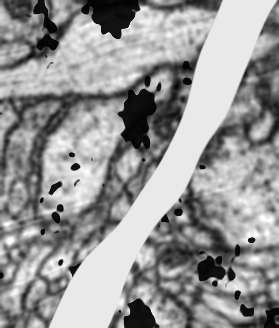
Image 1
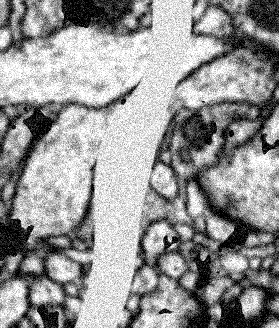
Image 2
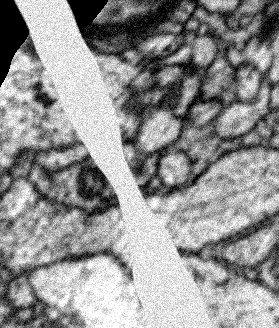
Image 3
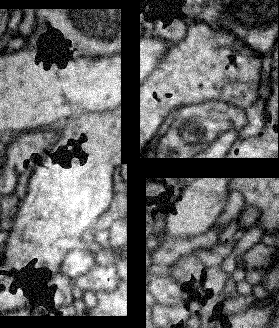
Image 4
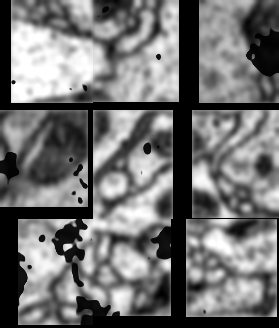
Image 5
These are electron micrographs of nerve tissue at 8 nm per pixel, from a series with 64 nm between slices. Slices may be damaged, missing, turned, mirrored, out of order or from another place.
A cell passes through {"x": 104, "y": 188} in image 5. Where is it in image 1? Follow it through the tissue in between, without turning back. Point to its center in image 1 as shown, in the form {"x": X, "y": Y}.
{"x": 127, "y": 165}

